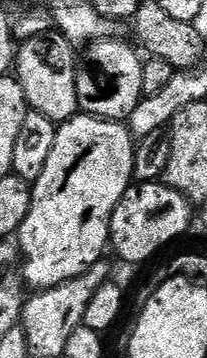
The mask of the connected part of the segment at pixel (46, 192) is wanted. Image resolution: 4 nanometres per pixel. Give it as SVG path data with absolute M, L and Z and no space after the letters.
M78 112L70 122L57 127L55 148L43 168L43 176L32 183L33 203L27 220L23 220L19 231L19 249L22 256L21 277L26 287L40 292L50 290L64 282L83 276L94 264L106 257L109 245L111 216L123 200L123 192L134 181L133 151L135 139L125 122L108 122L92 118L90 114Z

